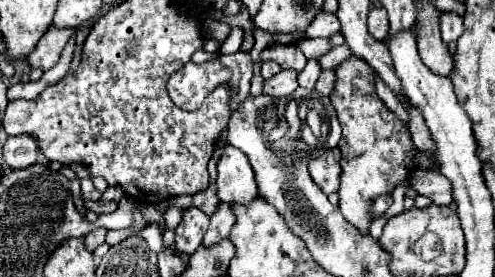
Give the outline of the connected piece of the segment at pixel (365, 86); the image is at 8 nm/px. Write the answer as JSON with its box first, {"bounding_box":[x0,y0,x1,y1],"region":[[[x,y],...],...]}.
{"bounding_box":[332,57,416,235],"region":[[[358,57],[346,59],[338,69],[338,87],[334,89],[332,105],[338,113],[342,125],[342,139],[338,149],[342,151],[340,167],[340,211],[344,219],[348,219],[354,227],[358,227],[360,235],[368,235],[368,229],[374,221],[372,203],[378,195],[391,194],[392,189],[404,181],[414,169],[416,147],[410,139],[408,129],[402,121],[386,109],[380,97],[374,91],[374,71],[370,65]]]}

